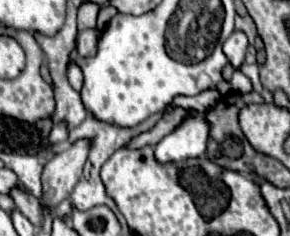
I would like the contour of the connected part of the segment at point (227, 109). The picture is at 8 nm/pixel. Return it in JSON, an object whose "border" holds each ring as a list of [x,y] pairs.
{"border":[[[250,92],[250,94],[230,94],[230,96],[220,98],[218,104],[212,110],[206,112],[206,122],[210,126],[210,138],[208,138],[206,154],[208,154],[208,158],[212,162],[222,166],[224,170],[238,170],[238,172],[242,172],[240,168],[250,168],[252,162],[256,160],[256,150],[248,144],[248,140],[244,138],[244,134],[240,130],[240,124],[238,124],[240,110],[246,104],[252,104],[252,102],[264,102],[264,100],[256,92]]]}

